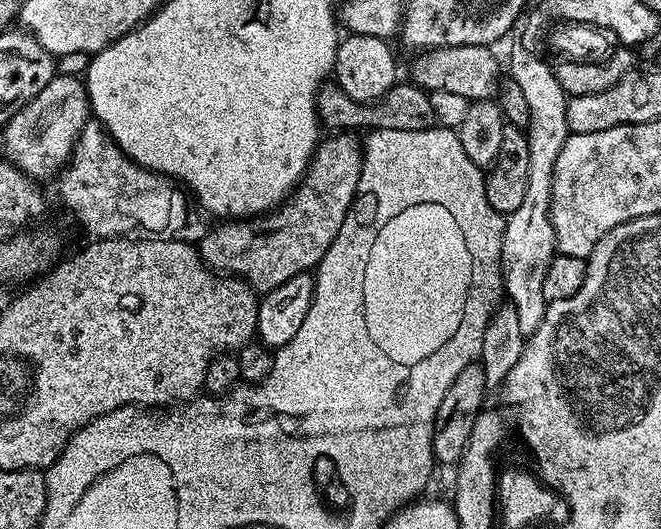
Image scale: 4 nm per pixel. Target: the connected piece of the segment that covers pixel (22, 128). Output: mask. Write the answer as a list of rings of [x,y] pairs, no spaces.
[[[58,74],[3,125],[3,159],[11,162],[33,182],[48,180],[52,175],[53,179],[89,119],[88,90],[84,87],[83,79]]]

